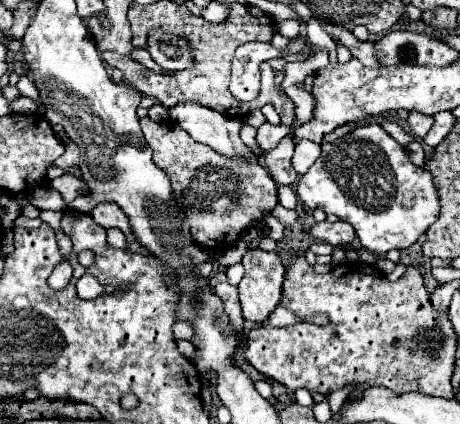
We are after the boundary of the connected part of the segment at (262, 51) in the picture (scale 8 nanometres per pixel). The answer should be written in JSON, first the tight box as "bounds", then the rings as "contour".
{"bounds":[229,42,283,102],"contour":[[[247,42],[237,48],[235,58],[233,58],[231,84],[229,84],[229,90],[235,100],[249,102],[249,100],[257,98],[259,80],[261,80],[259,66],[271,58],[283,58],[283,54],[277,48],[273,48],[271,44]]]}

